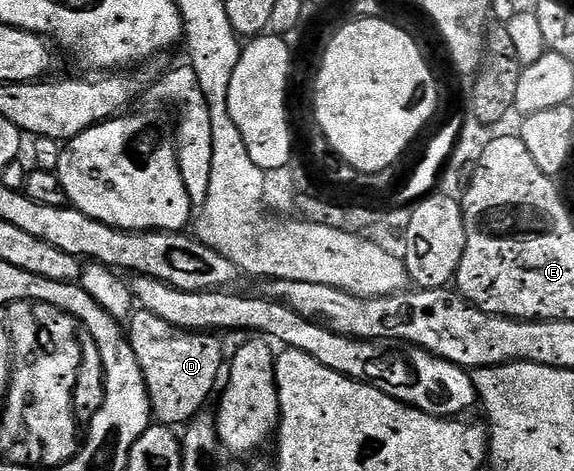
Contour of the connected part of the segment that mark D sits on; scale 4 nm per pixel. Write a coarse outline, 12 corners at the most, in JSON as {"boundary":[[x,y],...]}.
{"boundary":[[134,312],[152,416],[184,426],[223,373],[221,341]]}

